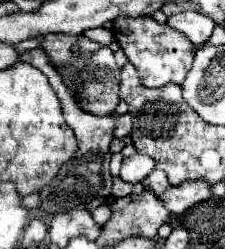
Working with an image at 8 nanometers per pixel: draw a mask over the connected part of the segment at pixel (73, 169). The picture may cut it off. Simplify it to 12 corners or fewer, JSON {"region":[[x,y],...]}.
{"region":[[41,48],[21,60],[49,78],[79,142],[39,190],[39,210],[59,214],[111,194],[115,114],[89,116]]}

